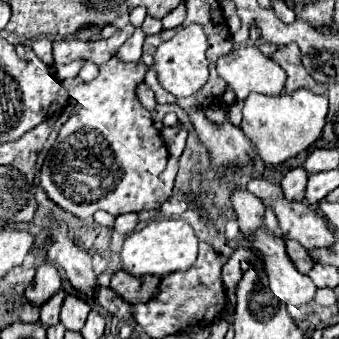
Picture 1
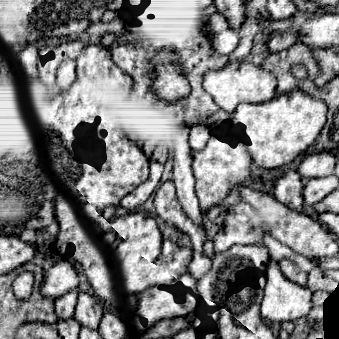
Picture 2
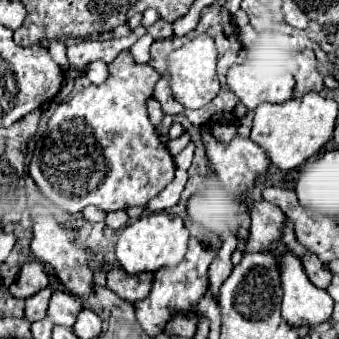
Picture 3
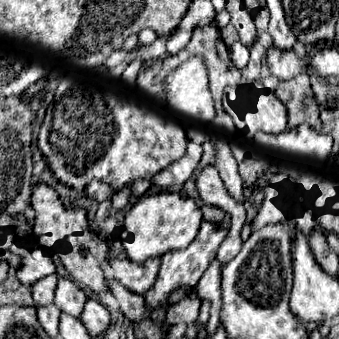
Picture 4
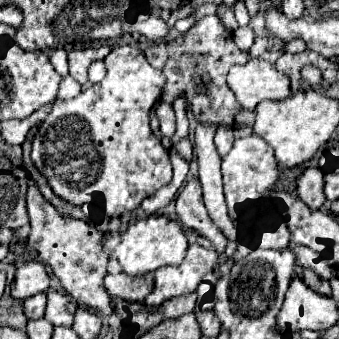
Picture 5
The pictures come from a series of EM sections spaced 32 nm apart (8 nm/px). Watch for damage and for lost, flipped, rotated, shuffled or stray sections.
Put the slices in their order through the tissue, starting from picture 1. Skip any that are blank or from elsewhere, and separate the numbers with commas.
1, 3, 4, 2, 5

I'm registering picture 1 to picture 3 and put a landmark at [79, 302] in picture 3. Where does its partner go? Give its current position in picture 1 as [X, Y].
[86, 306]

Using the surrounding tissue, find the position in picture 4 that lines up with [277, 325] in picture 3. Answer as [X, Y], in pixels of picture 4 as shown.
[285, 315]

